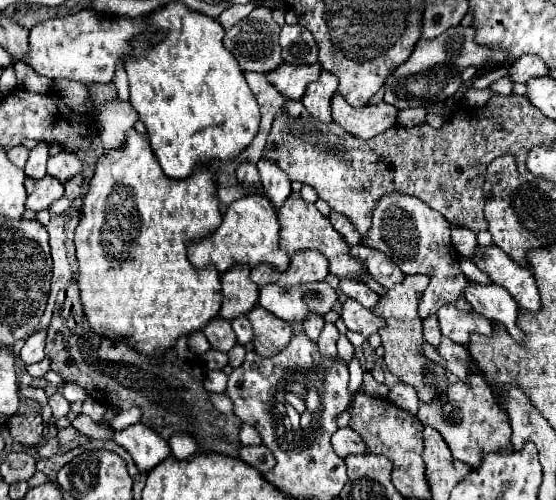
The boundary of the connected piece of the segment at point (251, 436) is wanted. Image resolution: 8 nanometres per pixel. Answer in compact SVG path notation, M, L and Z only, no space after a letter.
M243 425L239 437L241 437L243 445L261 445L261 437L259 437L259 433L251 425Z

